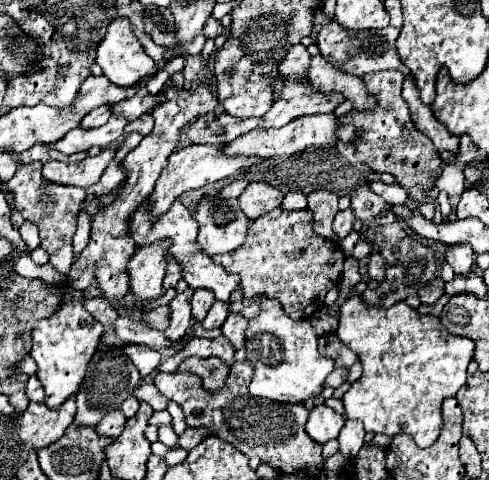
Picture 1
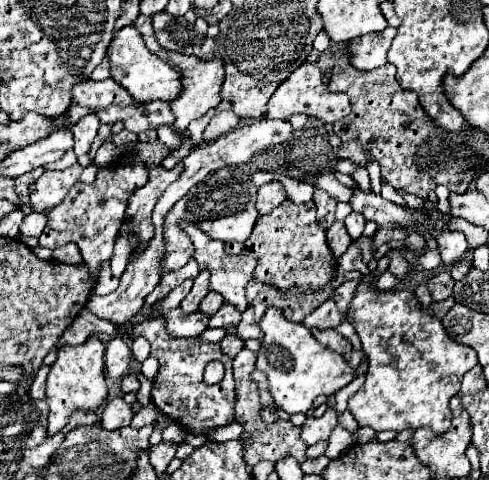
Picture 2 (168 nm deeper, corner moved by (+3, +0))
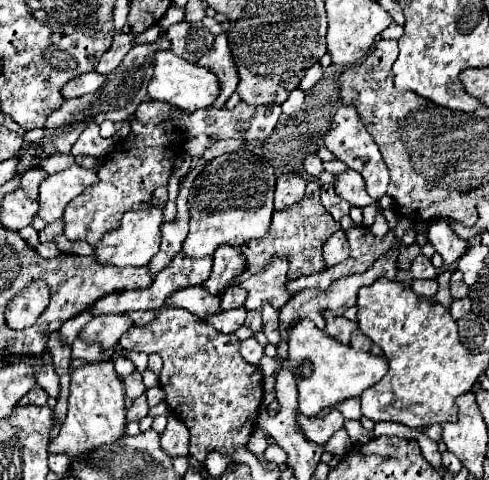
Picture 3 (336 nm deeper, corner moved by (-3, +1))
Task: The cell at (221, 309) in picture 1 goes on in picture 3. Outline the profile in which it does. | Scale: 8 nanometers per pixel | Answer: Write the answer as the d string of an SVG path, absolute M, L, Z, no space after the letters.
M249 311L249 313L247 313L245 327L249 327L253 333L261 333L261 331L263 331L263 319L261 319L261 313L259 313L259 311Z

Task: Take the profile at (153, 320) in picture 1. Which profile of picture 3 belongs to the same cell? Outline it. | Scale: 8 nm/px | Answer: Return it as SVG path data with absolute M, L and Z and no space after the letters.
M239 307L235 311L217 313L215 317L209 317L207 323L213 325L221 333L235 333L245 323L245 317L247 317L247 309L245 307Z

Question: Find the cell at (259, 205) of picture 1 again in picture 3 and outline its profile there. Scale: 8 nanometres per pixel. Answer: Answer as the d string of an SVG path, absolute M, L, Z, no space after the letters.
M283 173L277 179L275 189L275 209L287 209L303 199L307 181L295 173Z

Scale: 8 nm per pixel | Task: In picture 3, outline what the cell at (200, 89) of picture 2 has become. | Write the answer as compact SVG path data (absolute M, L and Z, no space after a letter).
M219 33L219 39L215 39L211 51L199 61L199 65L217 73L217 77L221 81L221 95L213 107L225 107L225 101L233 95L233 91L239 85L239 73L233 63L233 55L231 55L225 33Z

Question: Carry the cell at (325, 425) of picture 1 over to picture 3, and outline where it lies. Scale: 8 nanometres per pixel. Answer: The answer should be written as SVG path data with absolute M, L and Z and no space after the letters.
M331 409L327 415L317 417L317 419L309 419L299 411L297 412L297 423L301 425L305 437L313 443L327 443L331 439L331 435L343 427L343 415L337 409Z

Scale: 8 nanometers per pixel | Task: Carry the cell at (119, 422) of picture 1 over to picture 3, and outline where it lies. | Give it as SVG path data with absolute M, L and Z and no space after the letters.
M141 395L139 399L133 401L133 405L127 409L127 419L129 421L141 421L143 417L147 417L149 407L147 407L147 397Z

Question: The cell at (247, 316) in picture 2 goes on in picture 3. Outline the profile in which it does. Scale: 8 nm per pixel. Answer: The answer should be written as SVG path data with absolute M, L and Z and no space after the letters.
M265 305L263 307L263 325L265 325L265 337L269 339L269 343L273 343L273 345L277 345L279 343L279 321L277 321L277 315L279 315L279 311L275 309L275 307L271 307L271 305Z

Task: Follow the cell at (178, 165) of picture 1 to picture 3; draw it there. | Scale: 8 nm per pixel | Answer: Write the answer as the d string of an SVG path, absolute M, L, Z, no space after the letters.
M149 207L139 213L125 213L121 219L121 225L113 231L107 231L99 245L95 245L95 261L101 265L115 265L115 267L137 267L147 265L151 257L159 251L161 241L161 217L163 209Z

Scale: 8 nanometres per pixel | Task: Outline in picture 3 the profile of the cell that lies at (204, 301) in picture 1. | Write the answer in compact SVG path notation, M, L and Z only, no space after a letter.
M229 287L229 289L221 295L221 307L223 307L225 311L237 309L237 307L243 307L245 299L247 299L247 291L245 291L245 289L241 289L241 287Z

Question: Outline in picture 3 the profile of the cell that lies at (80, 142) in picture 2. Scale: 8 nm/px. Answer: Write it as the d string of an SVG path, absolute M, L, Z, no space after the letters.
M87 125L87 129L81 133L77 143L71 149L71 155L93 155L93 157L103 157L111 153L115 141L113 139L103 139L99 135L99 125Z

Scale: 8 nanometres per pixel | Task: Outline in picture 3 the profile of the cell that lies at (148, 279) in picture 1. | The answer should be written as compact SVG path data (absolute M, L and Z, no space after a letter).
M249 149L219 155L203 167L195 187L189 193L189 235L182 252L186 257L213 255L221 243L243 245L251 239L261 239L273 215L273 191L275 191L275 169L271 163L253 155Z

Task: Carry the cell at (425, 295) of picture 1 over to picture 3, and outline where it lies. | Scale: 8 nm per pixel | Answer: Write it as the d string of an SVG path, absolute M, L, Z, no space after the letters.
M455 271L453 277L451 277L451 295L453 295L453 299L463 299L463 297L467 297L467 293L469 293L469 287L465 285L463 275L459 271Z

